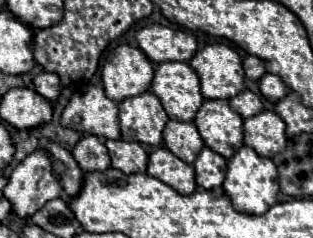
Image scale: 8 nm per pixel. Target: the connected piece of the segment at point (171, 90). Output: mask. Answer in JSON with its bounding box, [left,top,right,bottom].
[150,62,204,122]

